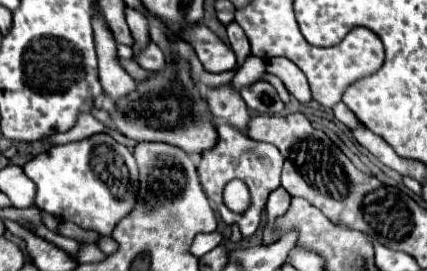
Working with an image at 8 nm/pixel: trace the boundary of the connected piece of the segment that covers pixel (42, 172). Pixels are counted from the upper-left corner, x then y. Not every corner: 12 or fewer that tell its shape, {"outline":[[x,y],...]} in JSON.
{"outline":[[106,133],[24,165],[38,209],[100,235],[138,197]]}

